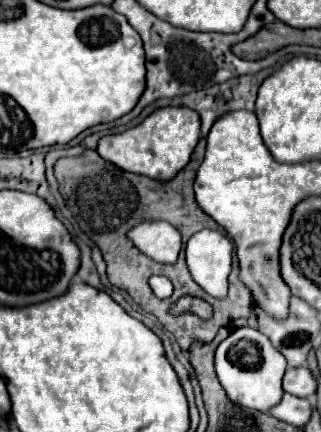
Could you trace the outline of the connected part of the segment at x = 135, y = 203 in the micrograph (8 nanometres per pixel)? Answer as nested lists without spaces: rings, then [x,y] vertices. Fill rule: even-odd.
[[[202,138],[202,140],[198,142],[194,154],[192,154],[190,164],[188,164],[174,180],[170,180],[170,182],[166,182],[166,184],[160,184],[160,182],[150,180],[150,178],[146,178],[146,176],[138,176],[138,174],[132,174],[132,172],[124,172],[124,170],[116,168],[114,164],[106,162],[104,158],[100,158],[100,154],[94,152],[94,150],[86,150],[82,156],[76,156],[76,158],[62,158],[62,160],[58,160],[56,166],[54,166],[54,172],[56,172],[58,182],[60,182],[60,192],[64,194],[64,198],[68,196],[68,198],[66,198],[66,206],[72,210],[74,218],[80,220],[82,230],[98,244],[98,248],[100,248],[102,254],[104,254],[104,260],[106,260],[106,264],[108,264],[110,284],[116,286],[116,288],[126,290],[136,304],[140,304],[146,312],[152,312],[152,314],[164,324],[164,328],[174,334],[174,338],[176,338],[178,346],[182,348],[182,352],[188,352],[188,348],[192,346],[192,342],[204,342],[204,344],[206,344],[208,338],[214,338],[214,336],[208,336],[208,332],[216,332],[220,326],[230,326],[230,322],[236,320],[236,318],[248,318],[248,316],[250,316],[252,302],[250,302],[248,288],[244,288],[244,286],[238,282],[238,266],[234,266],[234,274],[230,274],[230,290],[228,290],[228,296],[222,298],[222,300],[220,300],[220,298],[212,298],[210,294],[206,294],[206,292],[190,278],[188,268],[186,268],[186,260],[184,260],[184,250],[182,250],[182,254],[180,254],[180,258],[178,258],[176,264],[172,264],[172,266],[162,266],[162,274],[174,284],[174,294],[172,294],[168,300],[160,300],[160,298],[154,298],[154,296],[152,296],[152,288],[148,286],[148,278],[154,276],[154,274],[160,274],[160,264],[156,264],[156,262],[148,260],[144,254],[140,254],[140,250],[126,238],[126,232],[128,232],[132,226],[136,226],[138,222],[142,222],[142,220],[166,220],[166,222],[170,222],[170,224],[176,226],[182,234],[188,234],[188,236],[182,238],[184,242],[186,242],[194,232],[198,232],[198,230],[204,230],[204,228],[220,230],[220,226],[218,226],[208,214],[204,214],[204,212],[200,210],[200,206],[196,204],[196,200],[194,200],[194,188],[192,188],[192,186],[194,186],[196,170],[198,170],[198,166],[200,166],[202,160],[204,160],[204,152],[206,152],[206,140]],[[184,294],[192,294],[192,296],[198,296],[198,298],[210,302],[210,304],[214,306],[214,316],[212,316],[212,320],[200,320],[200,318],[190,316],[190,314],[170,316],[170,314],[168,314],[168,306],[172,306],[172,302],[176,302],[176,298],[178,298],[178,296],[184,296]]]

